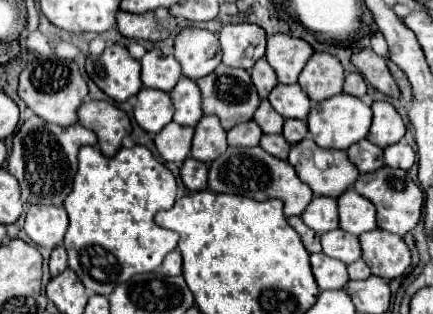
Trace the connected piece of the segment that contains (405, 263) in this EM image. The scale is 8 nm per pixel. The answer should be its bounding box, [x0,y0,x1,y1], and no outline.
[359,230,411,280]

